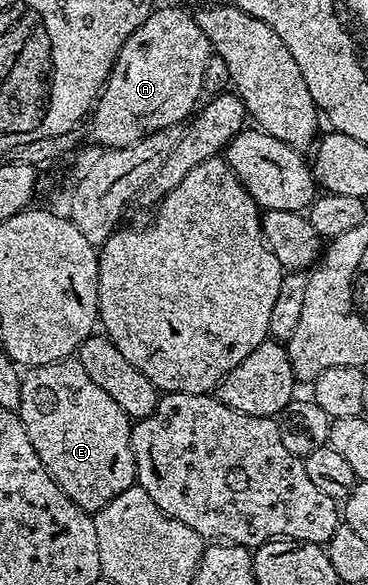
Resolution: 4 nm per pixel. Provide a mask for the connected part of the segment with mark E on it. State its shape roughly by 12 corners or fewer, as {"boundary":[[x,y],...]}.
{"boundary":[[77,359],[27,367],[16,411],[86,512],[135,487],[132,421]]}

